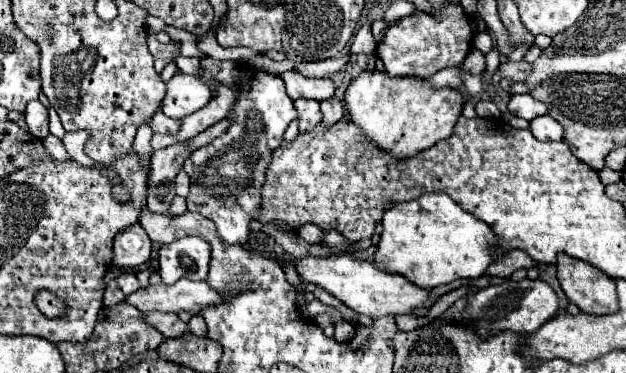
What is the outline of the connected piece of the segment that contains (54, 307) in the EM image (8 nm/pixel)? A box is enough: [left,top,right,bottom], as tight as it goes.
[37,291,65,317]

